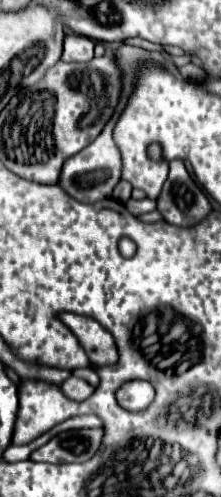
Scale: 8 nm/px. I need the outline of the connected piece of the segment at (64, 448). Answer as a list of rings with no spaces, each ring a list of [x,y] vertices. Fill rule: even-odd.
[[[85,428],[85,430],[69,430],[45,446],[31,454],[33,462],[49,462],[49,464],[63,464],[63,462],[87,462],[99,450],[103,438],[103,428]]]

